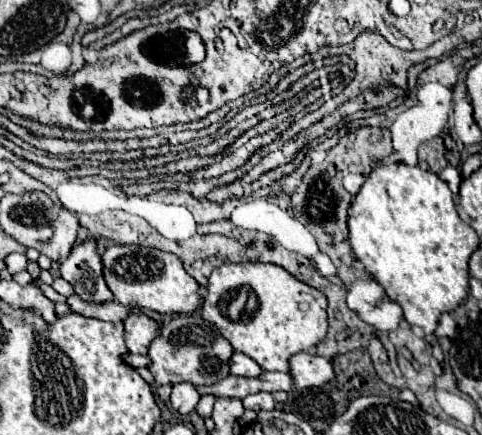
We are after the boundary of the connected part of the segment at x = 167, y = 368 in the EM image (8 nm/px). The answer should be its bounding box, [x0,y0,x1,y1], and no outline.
[148,316,234,386]

